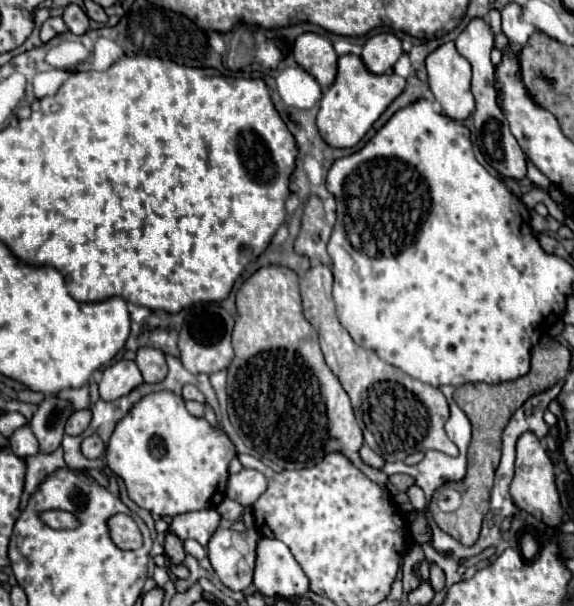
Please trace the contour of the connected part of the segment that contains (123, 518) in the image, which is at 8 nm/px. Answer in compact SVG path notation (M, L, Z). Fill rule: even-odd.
M123 513L111 515L107 521L107 527L109 527L109 535L111 535L113 543L119 549L139 549L143 545L139 527L135 525L135 521L129 515L123 515Z

